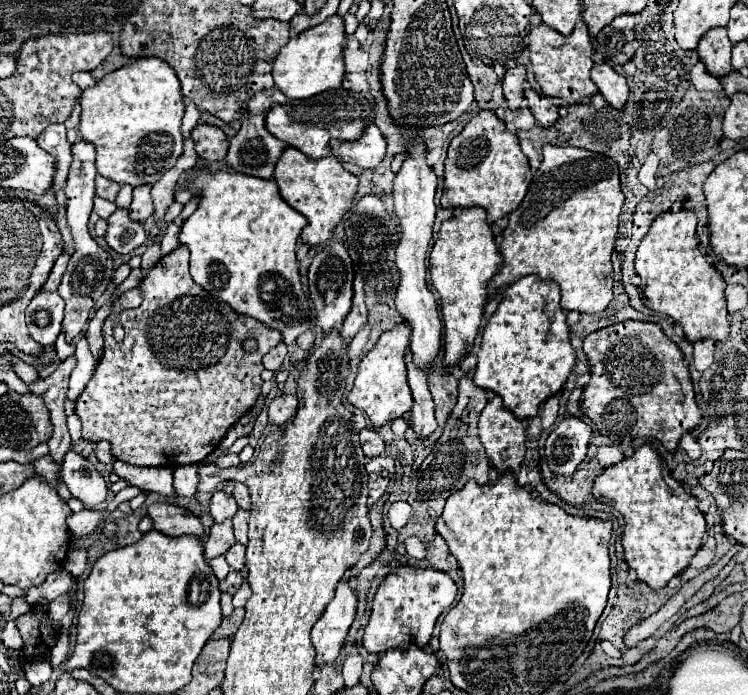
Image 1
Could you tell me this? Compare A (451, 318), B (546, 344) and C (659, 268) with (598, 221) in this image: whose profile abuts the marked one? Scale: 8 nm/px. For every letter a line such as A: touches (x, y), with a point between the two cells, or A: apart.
A: touches (498, 270)
B: touches (542, 278)
C: apart

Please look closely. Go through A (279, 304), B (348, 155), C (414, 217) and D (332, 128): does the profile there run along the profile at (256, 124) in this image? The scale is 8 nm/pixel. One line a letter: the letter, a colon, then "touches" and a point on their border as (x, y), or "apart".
A: touches (249, 175)
B: apart
C: apart
D: touches (271, 133)

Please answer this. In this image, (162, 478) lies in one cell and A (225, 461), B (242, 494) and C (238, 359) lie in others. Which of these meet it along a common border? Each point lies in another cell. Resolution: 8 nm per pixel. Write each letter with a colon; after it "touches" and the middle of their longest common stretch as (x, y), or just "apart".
A: apart
B: apart
C: touches (144, 466)

